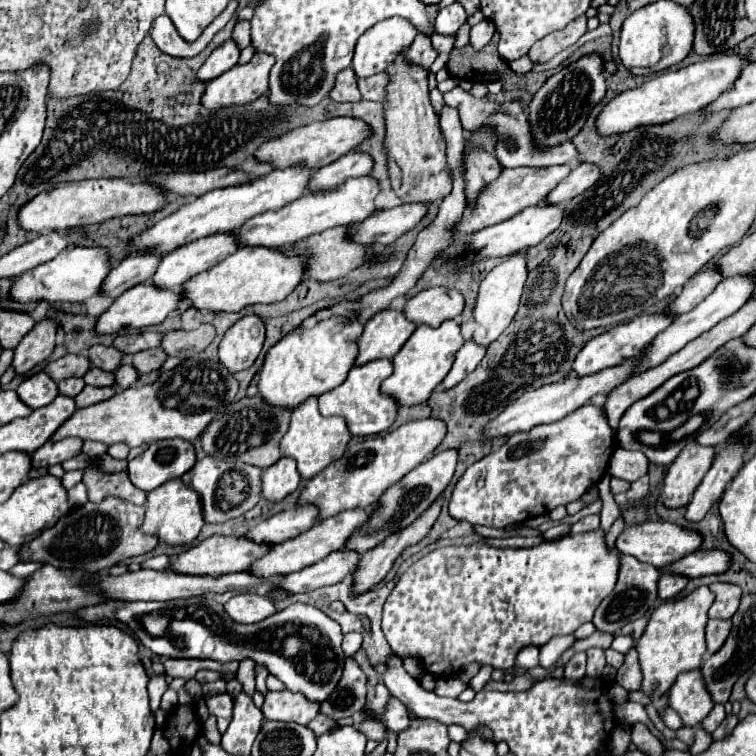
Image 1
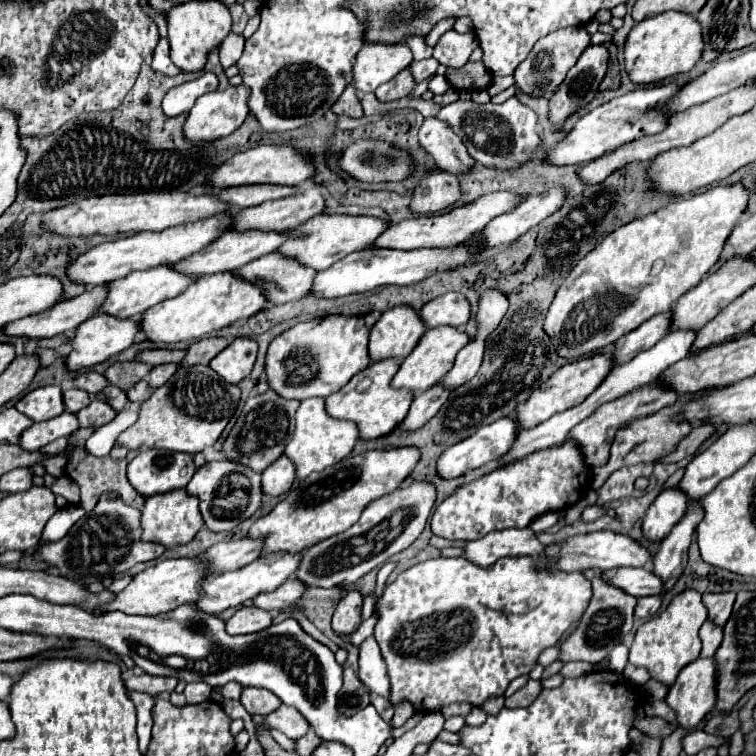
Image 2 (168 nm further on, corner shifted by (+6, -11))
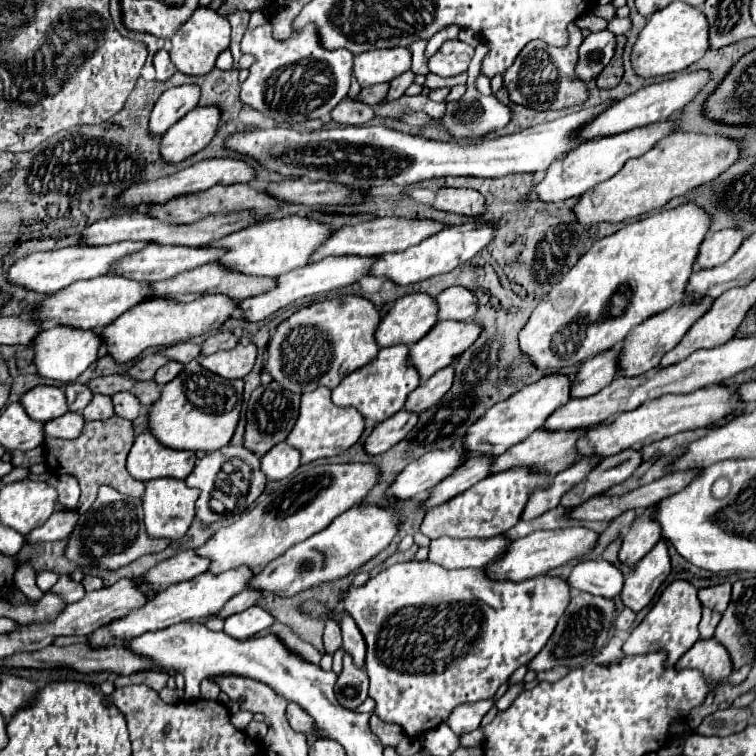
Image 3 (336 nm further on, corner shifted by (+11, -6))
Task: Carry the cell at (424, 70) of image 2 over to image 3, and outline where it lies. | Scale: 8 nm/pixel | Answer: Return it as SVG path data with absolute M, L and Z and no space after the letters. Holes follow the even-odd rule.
M411 69L405 71L405 75L399 75L397 79L393 79L391 89L389 89L389 95L387 95L387 101L401 97L407 91L407 87L413 83L413 79L415 79L415 73Z

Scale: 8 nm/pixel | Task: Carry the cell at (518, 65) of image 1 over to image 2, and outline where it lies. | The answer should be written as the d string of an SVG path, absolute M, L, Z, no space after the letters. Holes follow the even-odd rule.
M508 76L508 78L492 78L490 88L488 88L488 94L490 94L490 96L496 96L498 92L506 90L508 86L514 86L514 78L512 78L512 76Z

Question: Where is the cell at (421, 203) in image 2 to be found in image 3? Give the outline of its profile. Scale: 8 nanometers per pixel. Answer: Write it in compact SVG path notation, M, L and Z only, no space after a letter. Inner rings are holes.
M441 187L433 201L435 209L453 211L461 215L479 215L485 211L485 199L475 189L457 189L457 187Z

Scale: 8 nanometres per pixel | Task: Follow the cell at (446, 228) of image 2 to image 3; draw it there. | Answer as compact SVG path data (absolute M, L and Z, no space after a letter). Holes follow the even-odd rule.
M375 217L371 221L363 221L357 225L347 225L337 229L329 241L311 257L311 263L327 257L327 255L383 255L383 253L399 253L407 247L421 243L441 229L445 229L447 223L435 221L435 219L405 219L405 217Z

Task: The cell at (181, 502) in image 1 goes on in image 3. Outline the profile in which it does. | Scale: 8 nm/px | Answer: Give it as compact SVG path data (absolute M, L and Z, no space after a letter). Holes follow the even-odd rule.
M153 479L145 483L143 493L143 511L145 511L145 527L149 537L167 537L171 541L181 539L193 523L195 517L195 501L199 497L197 489L185 485L179 479Z

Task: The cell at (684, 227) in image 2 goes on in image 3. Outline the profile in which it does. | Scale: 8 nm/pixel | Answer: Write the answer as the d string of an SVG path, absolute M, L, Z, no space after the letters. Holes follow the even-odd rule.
M683 203L597 239L535 307L519 333L521 351L527 353L539 369L561 369L615 347L635 325L685 297L699 247L709 229L709 213L695 203ZM621 289L627 293L629 305L621 315L613 317L609 315L609 305L613 295Z

